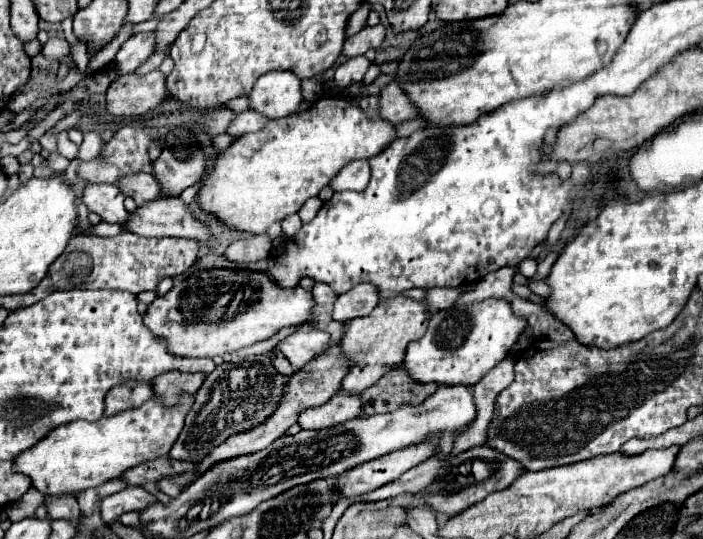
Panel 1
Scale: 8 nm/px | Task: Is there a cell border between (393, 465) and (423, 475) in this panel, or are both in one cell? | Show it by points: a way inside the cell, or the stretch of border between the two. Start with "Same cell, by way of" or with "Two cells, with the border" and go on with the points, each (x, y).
Two cells, with the border (378, 488), (395, 481), (395, 479), (400, 479), (401, 475), (404, 475), (411, 467), (419, 466), (419, 463), (424, 463), (427, 459), (433, 458)

